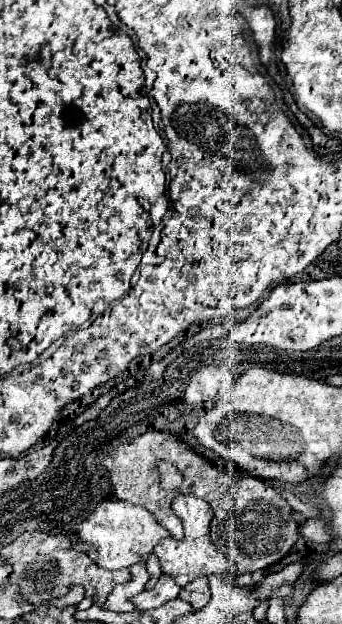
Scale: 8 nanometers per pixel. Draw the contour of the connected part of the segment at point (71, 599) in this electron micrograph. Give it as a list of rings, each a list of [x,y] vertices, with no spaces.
[[[73,586],[73,588],[69,588],[69,592],[67,592],[65,596],[61,596],[61,598],[51,598],[51,600],[49,600],[49,606],[59,606],[59,608],[77,606],[77,604],[83,600],[83,592],[85,592],[85,588]]]

